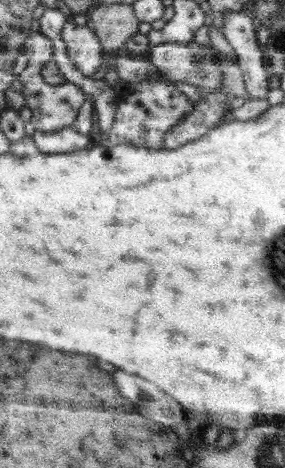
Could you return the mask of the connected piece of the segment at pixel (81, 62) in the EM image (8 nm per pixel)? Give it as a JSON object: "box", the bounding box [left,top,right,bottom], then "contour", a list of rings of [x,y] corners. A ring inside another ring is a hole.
{"box":[61,20,105,76],"contour":[[[72,20],[61,30],[69,59],[83,76],[93,76],[105,62],[103,47],[90,25],[76,26]]]}

